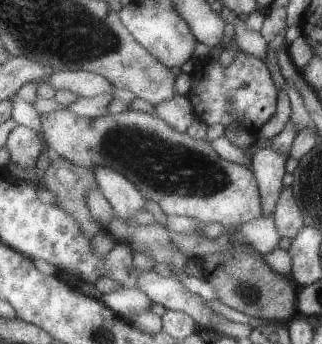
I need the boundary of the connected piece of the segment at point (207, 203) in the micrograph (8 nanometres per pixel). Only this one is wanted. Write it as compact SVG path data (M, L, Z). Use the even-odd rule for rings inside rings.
M59 109L42 115L42 129L47 144L61 157L90 169L107 167L119 171L140 190L144 200L155 202L167 216L191 217L200 223L218 222L228 228L261 215L258 186L251 169L220 158L211 149L209 140L189 137L186 132L171 128L164 120L145 111L125 109L122 113L89 118Z

